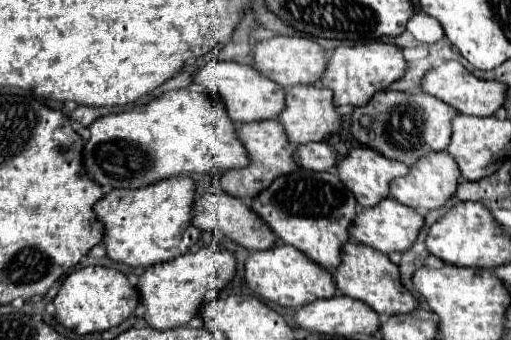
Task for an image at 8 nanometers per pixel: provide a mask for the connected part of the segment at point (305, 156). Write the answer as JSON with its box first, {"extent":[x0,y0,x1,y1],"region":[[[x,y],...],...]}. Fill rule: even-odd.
{"extent":[297,141,337,171],"region":[[[325,141],[307,143],[297,149],[297,161],[305,169],[331,171],[331,169],[335,169],[335,163],[337,163],[337,151],[331,145],[327,145]]]}

